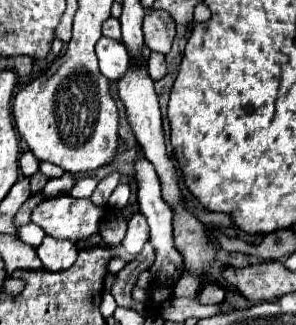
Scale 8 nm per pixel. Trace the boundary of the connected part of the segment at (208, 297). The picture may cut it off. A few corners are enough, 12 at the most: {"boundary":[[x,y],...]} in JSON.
{"boundary":[[208,283],[198,293],[204,305],[218,304],[225,299],[225,289]]}

